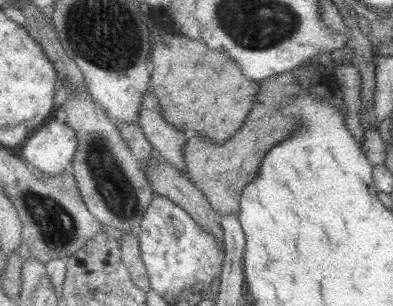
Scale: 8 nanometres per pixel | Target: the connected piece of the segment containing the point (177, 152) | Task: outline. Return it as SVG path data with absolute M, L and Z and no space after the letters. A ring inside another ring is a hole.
M146 91L139 124L143 126L148 135L148 142L158 152L158 156L187 174L183 146L187 144L191 135L184 130L178 130L172 124L168 124L161 113L162 109L157 97Z

